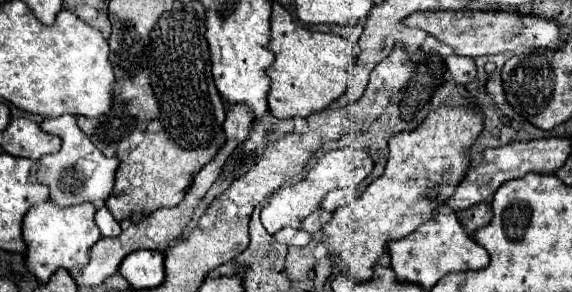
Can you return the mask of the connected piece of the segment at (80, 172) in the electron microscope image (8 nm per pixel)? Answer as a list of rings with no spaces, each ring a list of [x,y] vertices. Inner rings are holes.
[[[64,114],[58,118],[44,118],[40,128],[48,134],[56,134],[62,140],[60,152],[56,152],[52,156],[44,156],[38,160],[38,164],[40,164],[38,180],[48,186],[48,190],[50,190],[48,200],[52,200],[60,208],[76,206],[82,202],[102,206],[114,188],[114,174],[116,174],[116,168],[120,162],[116,158],[106,158],[88,140],[88,136],[78,128],[76,118],[70,114]]]

